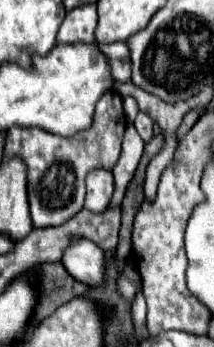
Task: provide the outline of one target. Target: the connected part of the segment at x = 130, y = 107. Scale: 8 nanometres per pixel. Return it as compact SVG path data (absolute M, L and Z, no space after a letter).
M132 96L123 98L124 115L128 122L134 122L137 113L139 112L137 101Z

